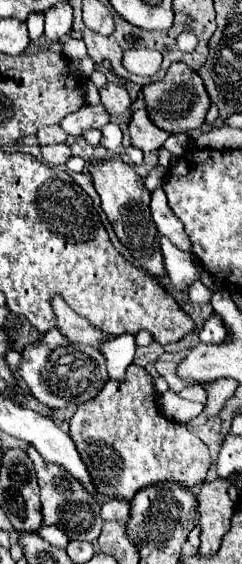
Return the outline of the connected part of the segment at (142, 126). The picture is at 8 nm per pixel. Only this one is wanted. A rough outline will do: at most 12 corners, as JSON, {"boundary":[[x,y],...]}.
{"boundary":[[138,108],[128,124],[132,146],[158,150],[170,136],[156,128],[146,108]]}

